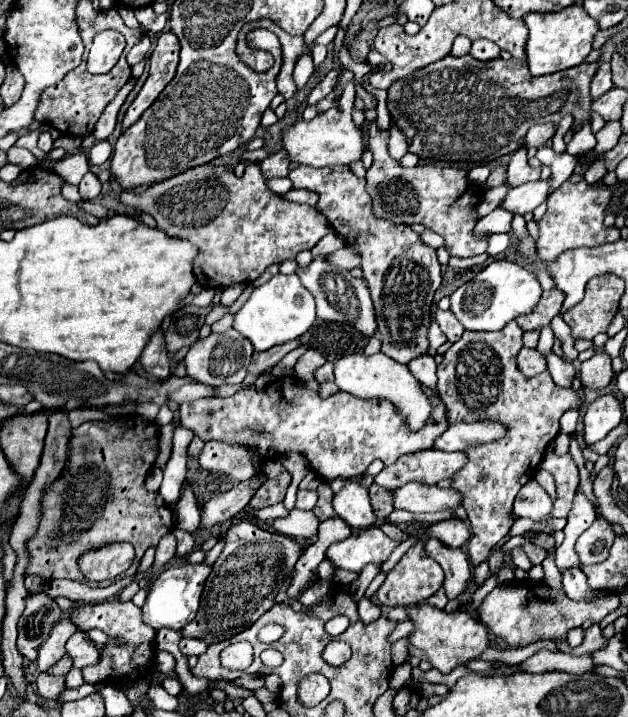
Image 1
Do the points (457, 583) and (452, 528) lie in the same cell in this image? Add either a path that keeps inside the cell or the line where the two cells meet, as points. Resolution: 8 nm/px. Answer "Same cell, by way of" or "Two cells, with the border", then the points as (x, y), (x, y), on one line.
Two cells, with the border (426, 540), (433, 538), (439, 540), (440, 542), (442, 542), (442, 544), (445, 544), (450, 548), (466, 548)

